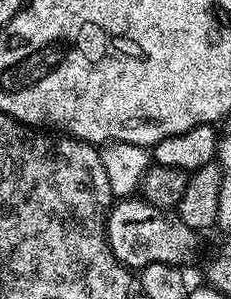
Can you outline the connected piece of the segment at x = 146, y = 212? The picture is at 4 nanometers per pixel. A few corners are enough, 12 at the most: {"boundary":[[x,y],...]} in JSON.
{"boundary":[[139,197],[108,213],[108,244],[122,266],[183,268],[198,232]]}

